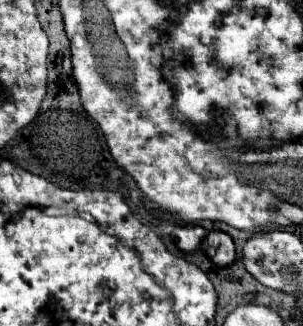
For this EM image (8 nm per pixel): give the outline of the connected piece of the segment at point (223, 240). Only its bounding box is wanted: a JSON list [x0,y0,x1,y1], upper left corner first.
[202,232,234,266]

